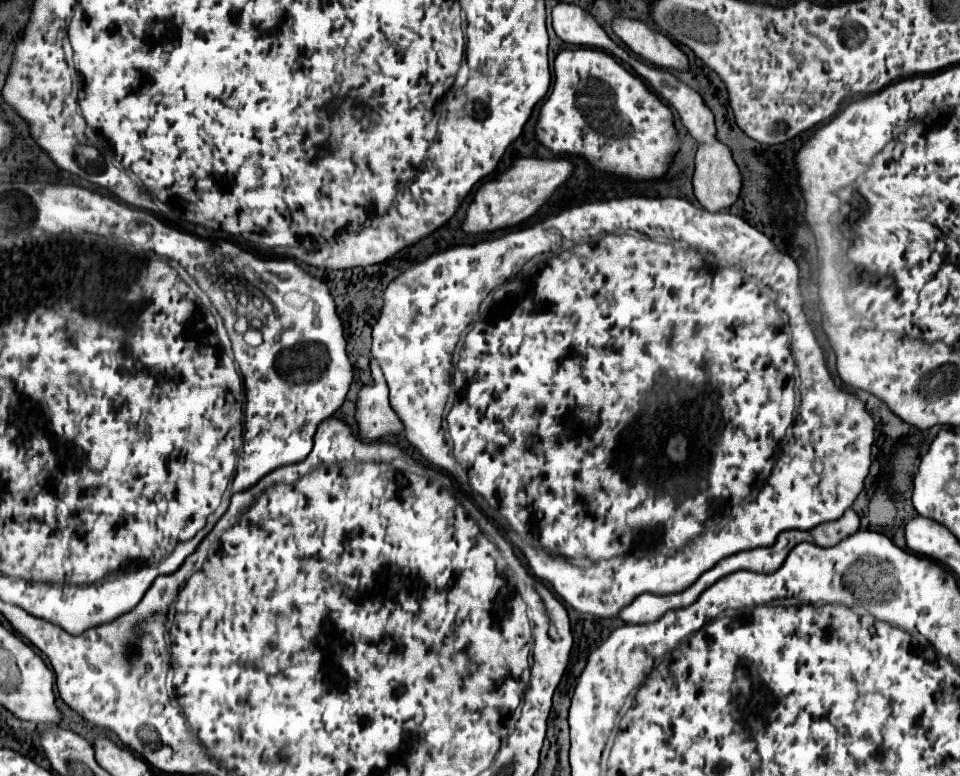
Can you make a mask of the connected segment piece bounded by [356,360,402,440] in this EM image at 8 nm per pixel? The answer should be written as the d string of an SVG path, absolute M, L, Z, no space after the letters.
M374 360L370 364L370 370L372 370L374 384L364 386L360 390L356 420L358 420L360 436L368 440L378 440L386 434L402 432L402 422L388 402L388 386L380 366Z

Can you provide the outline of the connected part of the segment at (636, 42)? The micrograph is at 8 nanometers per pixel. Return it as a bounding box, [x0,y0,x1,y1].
[612,18,690,70]

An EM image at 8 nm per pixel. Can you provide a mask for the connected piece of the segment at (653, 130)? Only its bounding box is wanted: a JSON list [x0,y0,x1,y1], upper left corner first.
[534,48,678,182]

